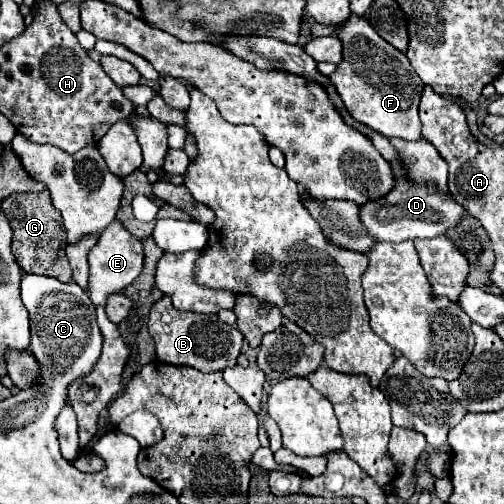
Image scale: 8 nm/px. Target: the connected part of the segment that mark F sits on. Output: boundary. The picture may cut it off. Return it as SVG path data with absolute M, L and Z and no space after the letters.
M352 15L344 29L336 29L336 35L344 45L344 59L330 79L338 89L348 113L384 137L418 141L422 137L418 101L424 83L414 69L408 69L410 63L406 53L388 45L364 17Z

